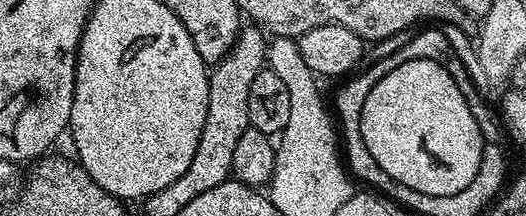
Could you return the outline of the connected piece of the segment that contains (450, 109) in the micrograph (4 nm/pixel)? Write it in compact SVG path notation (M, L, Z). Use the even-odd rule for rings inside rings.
M417 58L408 60L399 66L393 66L379 80L376 88L372 88L372 92L368 92L360 116L360 132L364 136L364 144L368 144L368 152L372 152L372 160L376 160L376 164L380 164L380 168L384 168L384 172L388 172L388 176L392 176L392 180L396 180L400 184L408 184L408 188L412 188L417 194L452 196L456 192L460 192L460 188L468 188L468 184L472 184L472 176L476 176L476 172L480 168L484 139L476 124L476 116L472 116L472 108L468 108L468 100L462 95L462 88L458 81L450 75L449 69L443 63L436 60Z

